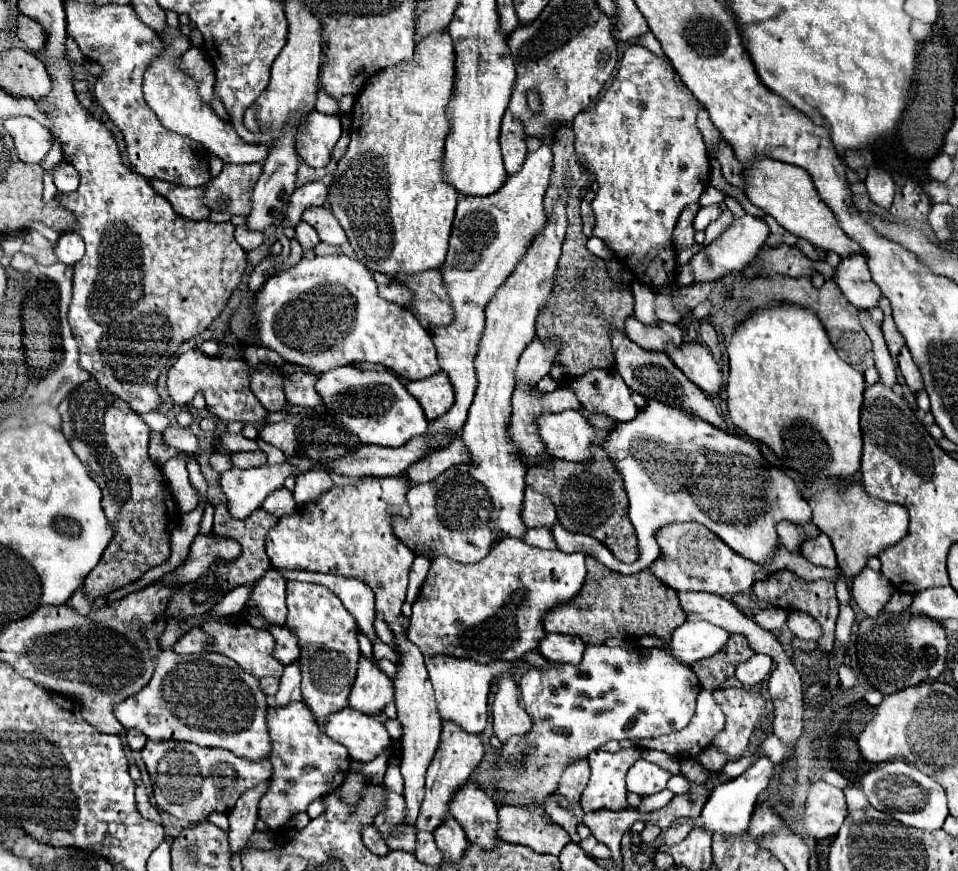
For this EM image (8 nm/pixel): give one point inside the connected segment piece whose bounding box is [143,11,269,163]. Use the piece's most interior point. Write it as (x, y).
(172, 95)

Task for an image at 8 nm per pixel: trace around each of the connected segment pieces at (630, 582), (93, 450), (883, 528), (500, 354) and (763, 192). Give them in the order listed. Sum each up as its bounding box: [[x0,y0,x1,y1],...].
[[543,557,685,645],[59,379,181,601],[809,483,907,579],[395,199,565,563],[745,157,863,257]]

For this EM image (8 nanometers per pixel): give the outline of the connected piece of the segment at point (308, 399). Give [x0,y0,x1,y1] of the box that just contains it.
[285,373,323,407]

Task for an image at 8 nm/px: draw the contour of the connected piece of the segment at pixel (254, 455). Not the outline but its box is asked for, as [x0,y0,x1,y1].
[231,451,267,469]

